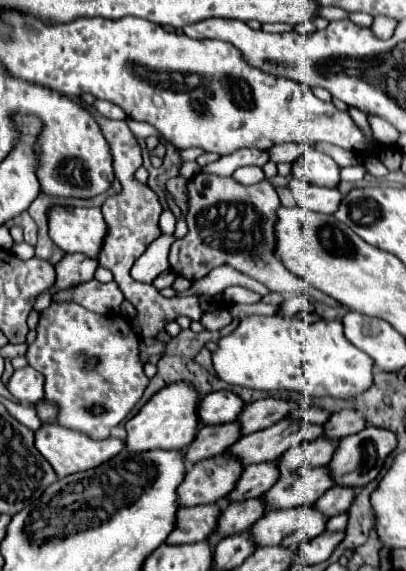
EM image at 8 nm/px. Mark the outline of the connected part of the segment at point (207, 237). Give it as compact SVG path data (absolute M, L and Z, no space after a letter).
M200 172L190 180L188 190L190 190L190 212L186 216L188 234L184 238L176 240L170 248L170 270L176 276L182 276L192 282L192 280L204 278L212 268L226 264L262 284L266 284L272 292L304 292L308 298L318 300L326 306L340 306L336 300L332 300L324 292L310 288L308 284L304 284L304 280L300 280L292 272L288 272L280 264L280 260L274 256L274 242L276 242L274 224L276 224L276 210L280 208L280 200L278 200L274 186L266 178L262 182L244 186L244 184L236 182L234 178L222 178L222 176L212 176L212 174Z

